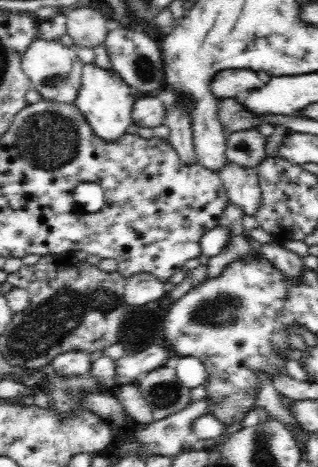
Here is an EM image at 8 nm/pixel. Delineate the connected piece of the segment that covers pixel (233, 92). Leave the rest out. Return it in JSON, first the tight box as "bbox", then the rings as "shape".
{"bbox":[211,69,264,98],"shape":[[[227,69],[220,70],[211,80],[211,92],[219,98],[235,98],[241,92],[247,93],[261,88],[264,82],[254,70]]]}

